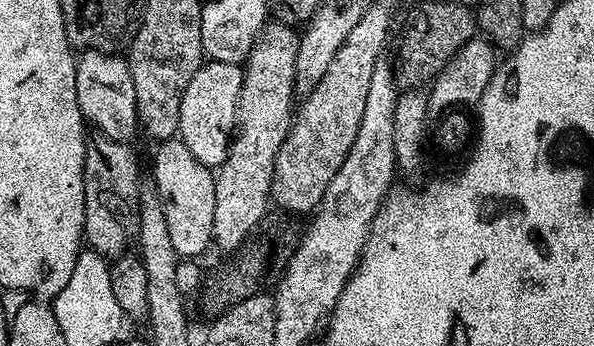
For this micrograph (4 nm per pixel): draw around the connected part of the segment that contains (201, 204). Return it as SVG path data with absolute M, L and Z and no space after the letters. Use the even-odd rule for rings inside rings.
M179 139L159 142L155 146L156 158L152 161L152 181L170 227L170 243L180 259L200 259L213 244L214 187L216 174L209 166L198 163L194 155Z

